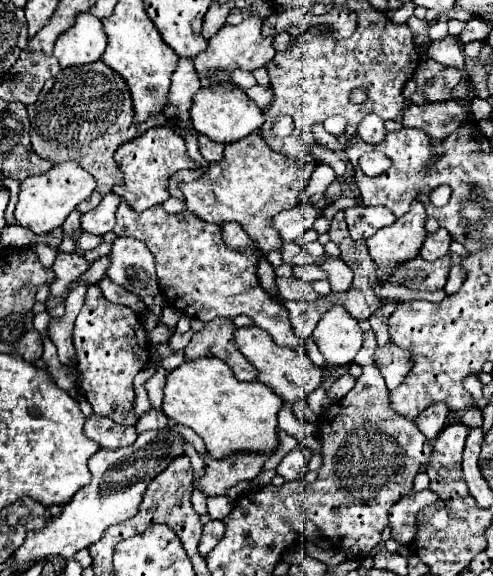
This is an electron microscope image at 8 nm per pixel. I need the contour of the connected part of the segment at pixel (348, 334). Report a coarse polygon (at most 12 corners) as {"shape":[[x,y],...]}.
{"shape":[[342,306],[312,334],[330,366],[354,362],[362,328]]}

